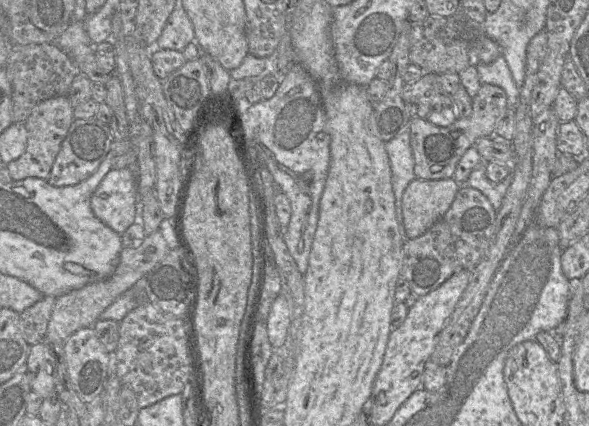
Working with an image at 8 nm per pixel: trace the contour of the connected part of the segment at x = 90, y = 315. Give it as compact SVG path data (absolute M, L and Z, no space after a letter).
M159 230L146 235L137 247L123 248L117 267L111 276L56 297L47 326L46 339L64 345L70 335L78 329L93 326L106 308L141 277L146 276L168 252L169 246Z

